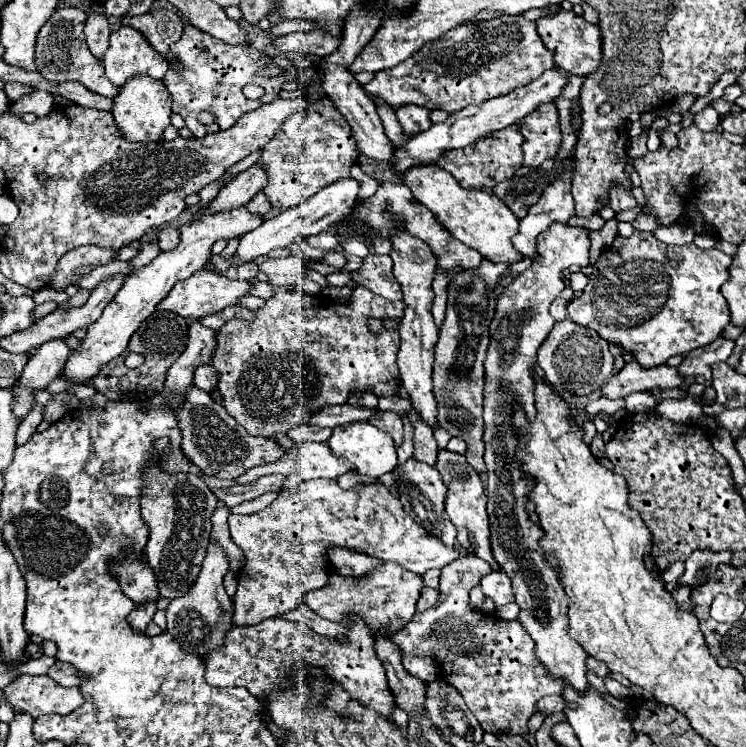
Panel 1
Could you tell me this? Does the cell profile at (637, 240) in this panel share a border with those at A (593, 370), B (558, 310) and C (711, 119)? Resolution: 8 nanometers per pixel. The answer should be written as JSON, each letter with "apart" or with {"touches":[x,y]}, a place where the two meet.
{"A":{"touches":[592,330]},"B":{"touches":[566,309]},"C":"apart"}

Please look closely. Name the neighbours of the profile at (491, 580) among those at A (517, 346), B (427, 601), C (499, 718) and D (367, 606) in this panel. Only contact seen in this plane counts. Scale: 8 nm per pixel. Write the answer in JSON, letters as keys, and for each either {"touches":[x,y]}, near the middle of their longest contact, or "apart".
{"A":{"touches":[510,582]},"B":"apart","C":{"touches":[483,576]},"D":"apart"}

